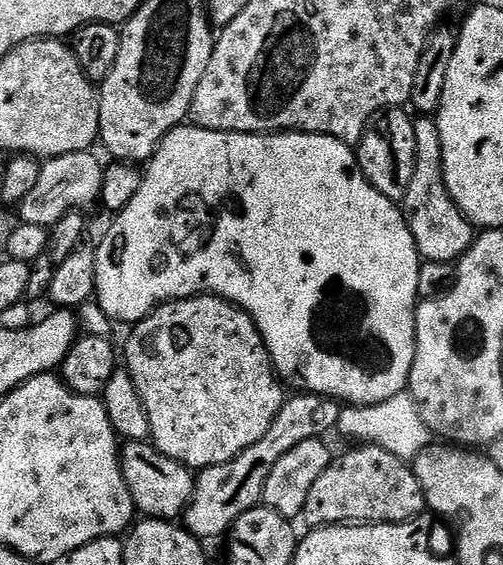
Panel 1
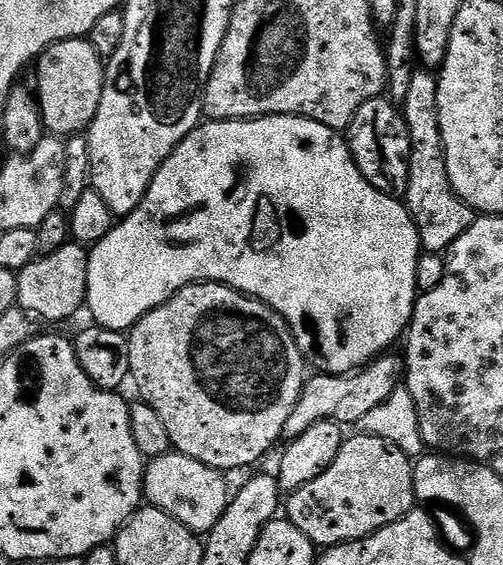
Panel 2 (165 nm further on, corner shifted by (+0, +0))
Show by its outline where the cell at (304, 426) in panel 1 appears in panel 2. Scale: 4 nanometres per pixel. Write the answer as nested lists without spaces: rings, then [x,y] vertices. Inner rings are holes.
[[[385,354],[363,368],[342,376],[319,374],[313,380],[311,377],[305,383],[290,418],[286,418],[283,439],[289,441],[298,438],[298,434],[306,434],[310,426],[320,424],[323,420],[331,420],[341,426],[355,426],[358,418],[370,414],[374,406],[386,402],[386,398],[390,398],[390,394],[394,394],[394,390],[401,387],[406,376],[406,360],[403,355],[392,355]]]

